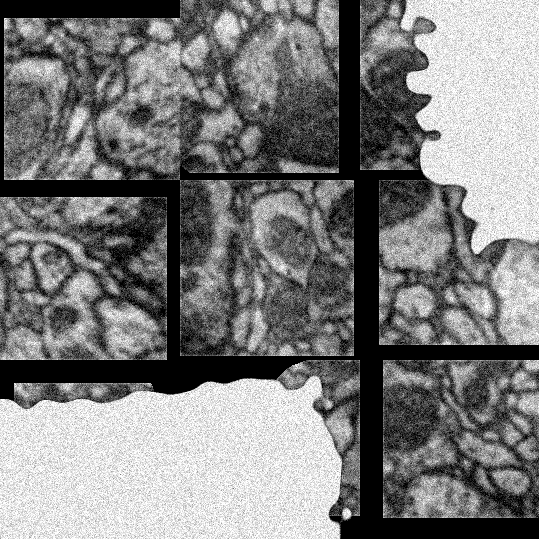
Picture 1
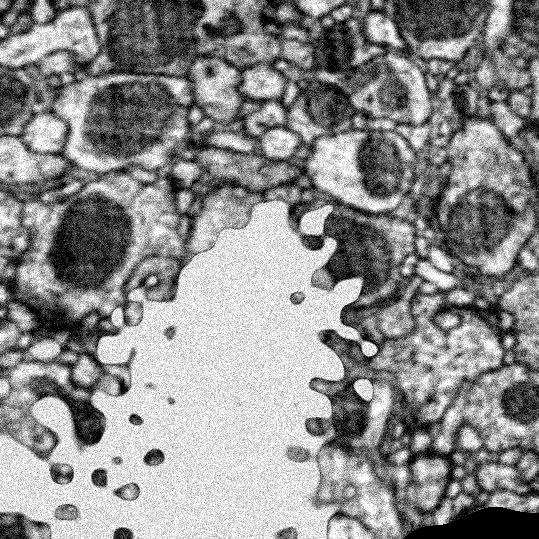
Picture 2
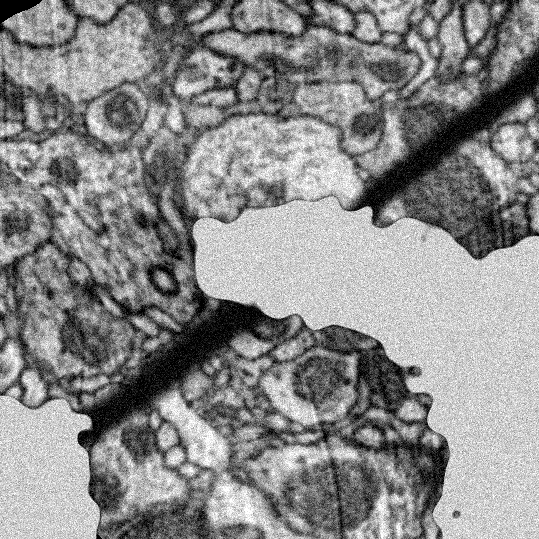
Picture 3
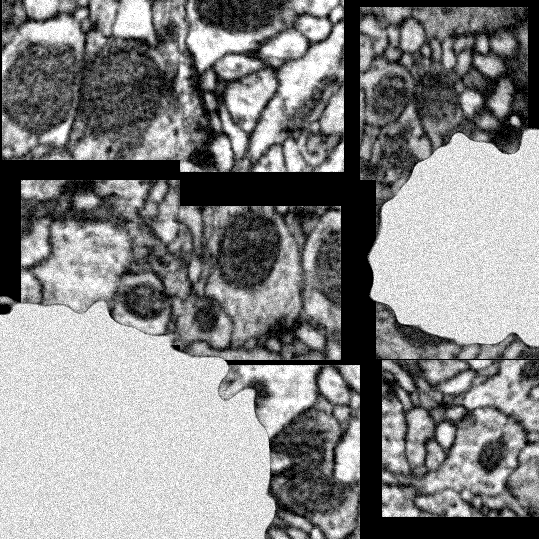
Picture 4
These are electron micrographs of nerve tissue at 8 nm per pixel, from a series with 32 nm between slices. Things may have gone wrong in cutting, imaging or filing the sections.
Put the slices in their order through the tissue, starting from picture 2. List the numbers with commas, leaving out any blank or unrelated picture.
2, 4, 3, 1

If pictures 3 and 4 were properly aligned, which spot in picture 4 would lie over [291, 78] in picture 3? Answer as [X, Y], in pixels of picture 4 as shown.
[309, 122]

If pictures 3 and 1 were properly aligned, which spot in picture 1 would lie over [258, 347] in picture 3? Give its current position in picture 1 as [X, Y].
[324, 202]

